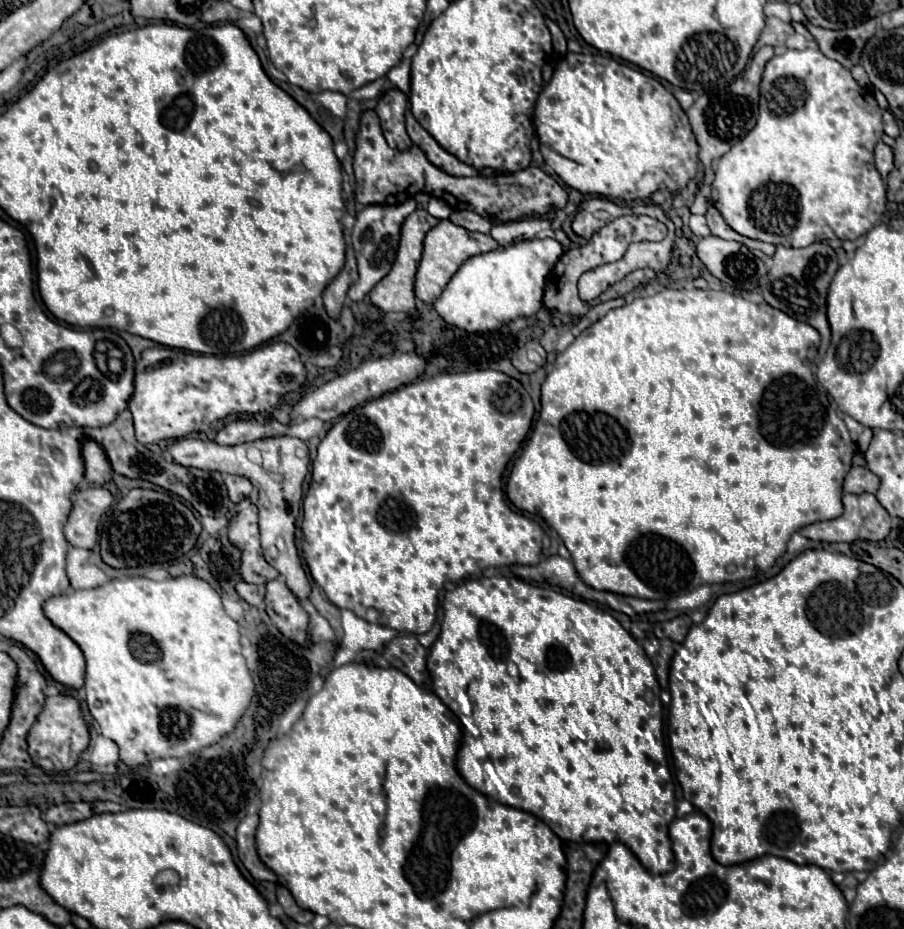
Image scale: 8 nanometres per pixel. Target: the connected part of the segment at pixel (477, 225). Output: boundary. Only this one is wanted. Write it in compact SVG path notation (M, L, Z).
M473 210L453 212L451 220L453 220L453 224L457 224L457 226L463 226L463 228L467 228L467 230L471 230L471 232L483 232L483 234L489 234L489 230L491 230L491 226L493 226L493 222L491 222L489 218L483 218L481 214L477 214L477 212L473 212Z

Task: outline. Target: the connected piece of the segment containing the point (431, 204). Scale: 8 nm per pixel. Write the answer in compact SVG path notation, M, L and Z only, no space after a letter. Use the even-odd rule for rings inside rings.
M436 197L430 198L427 205L427 211L440 220L448 219L452 213L451 207L444 200Z

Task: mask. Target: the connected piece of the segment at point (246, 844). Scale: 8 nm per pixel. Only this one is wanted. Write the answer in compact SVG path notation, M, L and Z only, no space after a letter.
M247 816L241 820L241 824L237 826L237 852L239 858L243 862L243 866L249 870L249 874L255 880L267 880L267 882L277 882L277 876L273 872L269 872L269 868L265 868L265 864L261 864L257 850L255 850L255 830L257 830L257 822L259 816Z

